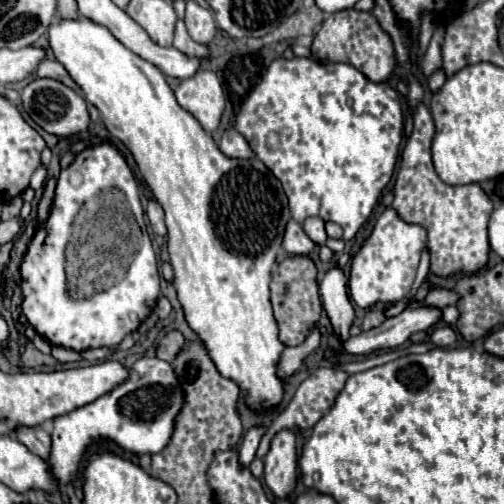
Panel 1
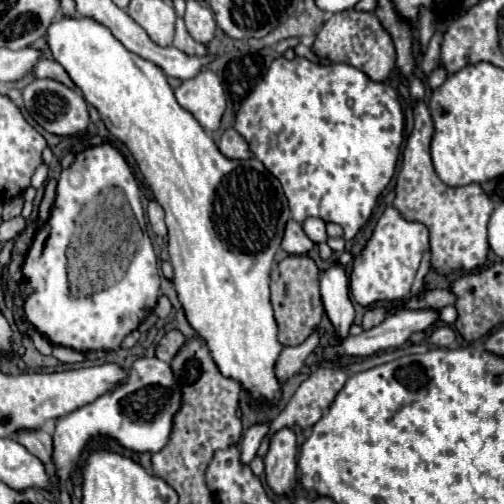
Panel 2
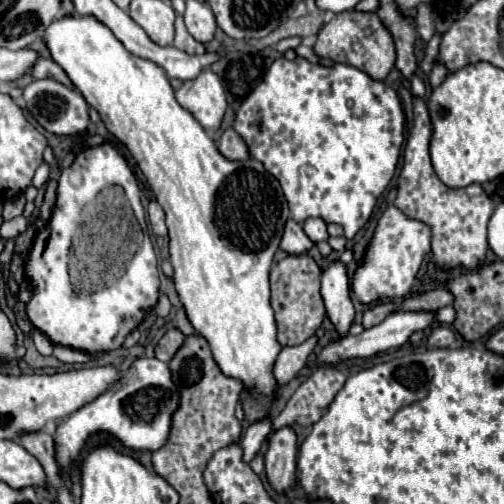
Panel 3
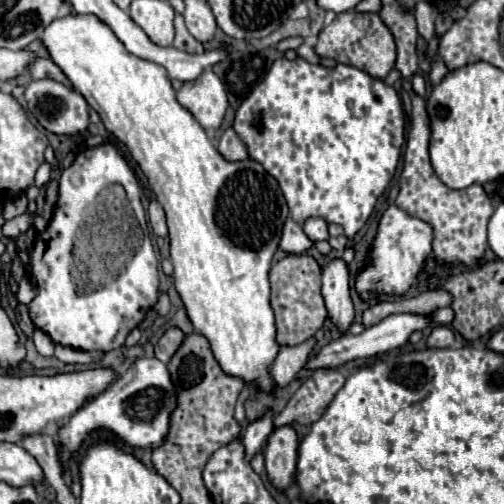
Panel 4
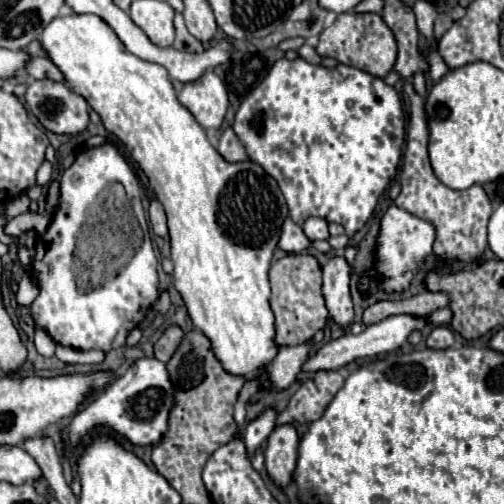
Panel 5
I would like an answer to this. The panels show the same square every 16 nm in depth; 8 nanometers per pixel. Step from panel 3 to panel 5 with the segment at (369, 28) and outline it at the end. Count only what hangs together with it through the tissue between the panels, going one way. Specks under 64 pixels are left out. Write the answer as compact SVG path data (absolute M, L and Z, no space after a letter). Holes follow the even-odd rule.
M356 12L340 14L338 20L320 34L316 50L320 56L336 58L342 64L350 64L380 78L384 78L394 68L396 62L396 38L392 36L392 30L384 24L380 14L356 14Z

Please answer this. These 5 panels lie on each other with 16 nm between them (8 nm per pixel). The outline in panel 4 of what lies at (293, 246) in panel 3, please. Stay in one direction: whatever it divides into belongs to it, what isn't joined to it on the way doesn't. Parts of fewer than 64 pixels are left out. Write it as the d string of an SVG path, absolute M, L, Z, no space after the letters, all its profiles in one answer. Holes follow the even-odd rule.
M286 220L282 228L282 238L280 238L280 248L290 254L302 254L312 246L312 240L304 234L302 226L298 226L294 220Z

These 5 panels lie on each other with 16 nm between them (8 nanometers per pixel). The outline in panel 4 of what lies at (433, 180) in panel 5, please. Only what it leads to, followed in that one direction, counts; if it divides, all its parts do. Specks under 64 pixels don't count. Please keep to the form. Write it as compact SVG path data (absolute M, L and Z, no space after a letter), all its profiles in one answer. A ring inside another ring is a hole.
M403 80L403 88L412 100L412 120L410 130L406 138L406 150L402 160L402 172L400 172L400 194L396 198L396 206L410 216L416 216L420 220L426 220L434 228L434 242L432 250L436 260L440 262L464 262L474 264L484 256L484 250L488 248L486 242L486 224L492 216L492 200L486 196L484 188L480 184L472 184L466 190L452 190L446 184L440 182L440 178L434 174L428 158L428 116L424 108L424 100L412 90L408 80Z

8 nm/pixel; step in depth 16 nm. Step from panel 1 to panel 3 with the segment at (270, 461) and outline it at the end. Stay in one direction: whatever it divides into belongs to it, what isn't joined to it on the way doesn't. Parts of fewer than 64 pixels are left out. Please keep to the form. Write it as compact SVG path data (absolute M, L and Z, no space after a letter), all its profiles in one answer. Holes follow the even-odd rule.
M284 426L268 438L268 450L264 454L266 476L274 490L284 492L296 482L296 454L298 438L290 426Z

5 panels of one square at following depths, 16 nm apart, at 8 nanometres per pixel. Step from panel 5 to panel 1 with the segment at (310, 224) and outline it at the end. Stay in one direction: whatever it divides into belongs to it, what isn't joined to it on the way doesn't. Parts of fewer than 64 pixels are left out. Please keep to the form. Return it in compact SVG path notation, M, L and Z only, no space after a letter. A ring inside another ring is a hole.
M308 218L308 220L304 220L302 228L304 228L304 232L308 234L308 238L310 238L312 242L316 242L316 244L322 244L322 242L328 240L322 218Z

